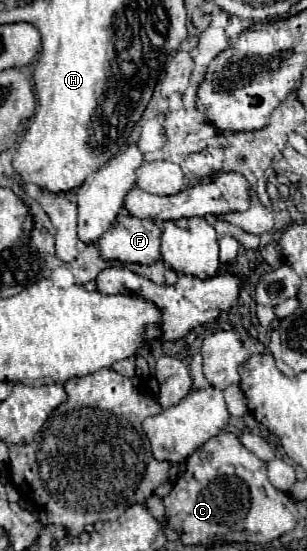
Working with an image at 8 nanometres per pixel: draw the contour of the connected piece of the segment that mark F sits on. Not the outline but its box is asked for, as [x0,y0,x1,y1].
[97,215,161,265]

